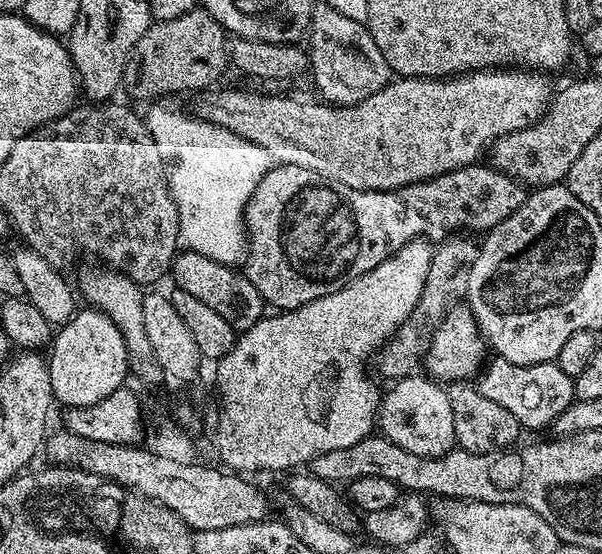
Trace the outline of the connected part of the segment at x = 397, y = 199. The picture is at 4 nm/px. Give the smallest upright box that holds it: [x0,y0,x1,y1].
[244,163,528,312]

